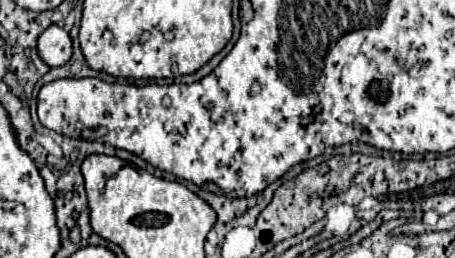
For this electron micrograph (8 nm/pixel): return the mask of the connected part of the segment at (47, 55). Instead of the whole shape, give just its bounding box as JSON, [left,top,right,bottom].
[38,25,72,67]

